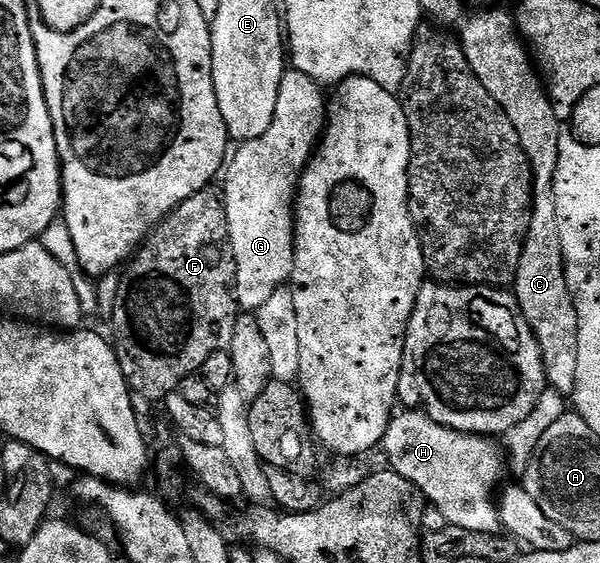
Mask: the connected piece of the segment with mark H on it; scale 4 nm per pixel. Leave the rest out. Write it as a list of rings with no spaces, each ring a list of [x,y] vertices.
[[[403,409],[387,426],[381,451],[391,462],[390,470],[414,485],[428,504],[441,509],[452,528],[495,533],[501,527],[495,498],[503,467],[505,471],[504,452],[495,443],[485,435],[466,435],[443,427],[418,409]]]

